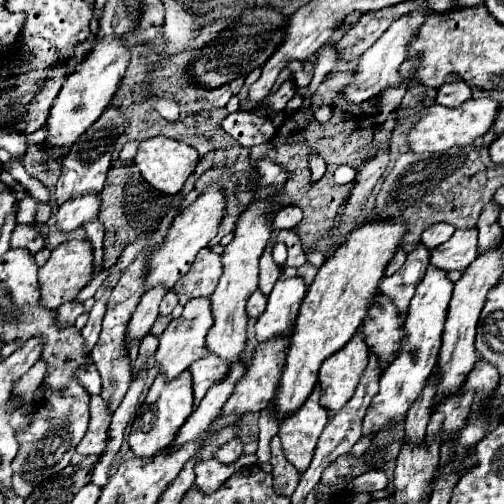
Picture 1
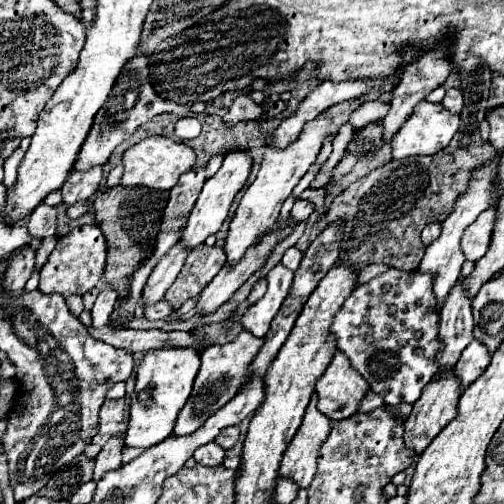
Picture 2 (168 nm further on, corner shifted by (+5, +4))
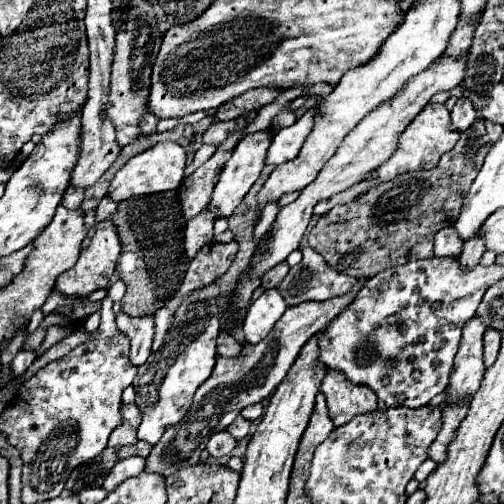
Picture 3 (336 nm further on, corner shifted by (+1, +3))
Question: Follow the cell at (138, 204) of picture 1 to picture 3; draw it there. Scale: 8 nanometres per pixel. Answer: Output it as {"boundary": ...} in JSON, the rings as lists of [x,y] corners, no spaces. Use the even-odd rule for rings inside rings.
{"boundary":[[[173,190],[125,200],[119,204],[117,214],[113,216],[113,224],[117,226],[117,232],[121,236],[123,252],[135,252],[143,260],[137,264],[137,270],[133,274],[123,276],[127,284],[127,294],[121,300],[121,308],[129,316],[155,314],[159,308],[165,306],[171,296],[175,296],[189,268],[185,262],[185,218],[181,216],[179,192]]]}

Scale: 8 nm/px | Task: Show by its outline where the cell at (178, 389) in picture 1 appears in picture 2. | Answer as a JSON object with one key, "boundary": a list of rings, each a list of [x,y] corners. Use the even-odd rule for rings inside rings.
{"boundary":[[[157,349],[149,351],[139,369],[137,369],[137,383],[131,397],[131,419],[129,429],[125,435],[127,447],[147,449],[151,445],[161,443],[167,439],[177,423],[177,415],[185,401],[189,399],[195,375],[199,371],[199,351],[195,349]]]}

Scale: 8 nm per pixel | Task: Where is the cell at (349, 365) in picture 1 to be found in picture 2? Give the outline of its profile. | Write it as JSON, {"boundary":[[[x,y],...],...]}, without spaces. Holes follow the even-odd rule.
{"boundary":[[[337,351],[317,381],[315,391],[319,395],[319,411],[331,421],[341,421],[355,413],[357,403],[369,391],[369,383],[359,371],[353,371],[349,359]]]}

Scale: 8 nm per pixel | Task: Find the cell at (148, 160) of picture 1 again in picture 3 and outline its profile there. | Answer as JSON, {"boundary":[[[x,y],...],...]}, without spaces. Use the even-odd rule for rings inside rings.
{"boundary":[[[159,142],[153,148],[133,156],[111,180],[107,196],[113,202],[129,200],[133,196],[145,196],[145,194],[157,194],[165,190],[175,190],[181,186],[185,170],[185,150],[175,142]]]}

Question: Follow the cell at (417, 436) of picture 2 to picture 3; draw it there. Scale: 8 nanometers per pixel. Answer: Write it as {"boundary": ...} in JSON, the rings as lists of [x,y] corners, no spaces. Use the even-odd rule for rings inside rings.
{"boundary":[[[473,316],[465,328],[459,352],[455,356],[455,366],[451,372],[451,380],[447,386],[447,398],[445,402],[461,400],[463,396],[471,396],[479,390],[479,384],[485,374],[483,364],[483,334],[487,330],[487,324],[481,322],[479,316]]]}

